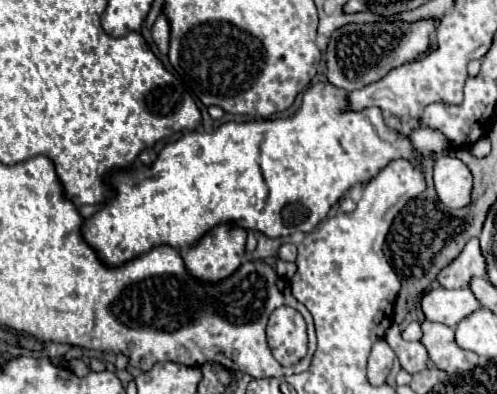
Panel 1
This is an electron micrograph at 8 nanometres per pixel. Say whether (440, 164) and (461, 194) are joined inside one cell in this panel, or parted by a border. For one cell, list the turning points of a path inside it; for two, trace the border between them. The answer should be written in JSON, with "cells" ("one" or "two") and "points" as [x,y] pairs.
{"cells":"one","points":[[455,177]]}

